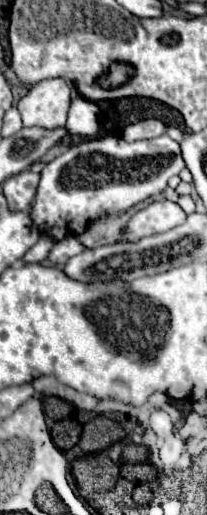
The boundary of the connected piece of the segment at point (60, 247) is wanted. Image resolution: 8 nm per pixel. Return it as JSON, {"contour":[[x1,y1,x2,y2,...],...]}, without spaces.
{"contour":[[66,237,66,239,62,239,62,241,58,241,58,243,54,245,54,249,50,251,48,259,50,259,52,265,62,267,62,263,66,263,66,259,70,259,70,257,82,253,84,249,86,249,86,247,84,247,76,237]]}

